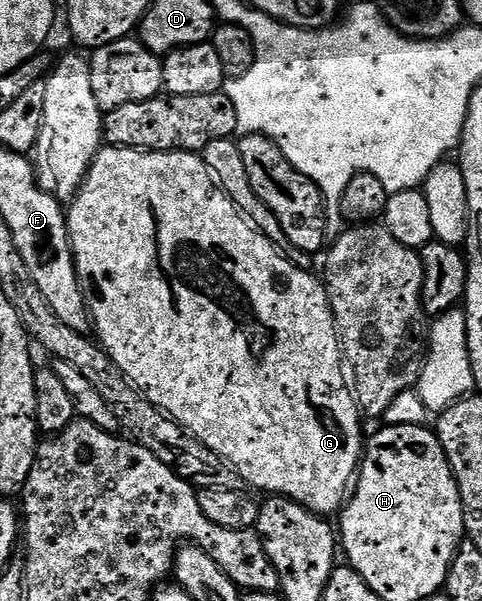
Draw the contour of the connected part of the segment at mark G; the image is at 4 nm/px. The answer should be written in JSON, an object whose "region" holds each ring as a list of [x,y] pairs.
{"region":[[[104,146],[99,152],[99,156],[91,162],[91,168],[87,170],[87,175],[83,179],[83,184],[79,186],[79,191],[74,199],[70,200],[69,210],[66,212],[67,228],[71,234],[71,244],[75,254],[75,268],[79,274],[79,284],[83,294],[89,297],[89,310],[91,312],[91,322],[93,324],[93,335],[100,347],[104,347],[109,353],[109,357],[121,369],[121,373],[129,382],[138,389],[153,406],[165,412],[168,417],[180,423],[186,431],[193,437],[200,439],[213,453],[220,455],[235,472],[243,478],[244,484],[256,487],[254,490],[267,491],[271,495],[283,495],[286,499],[297,501],[305,509],[309,509],[314,515],[331,517],[331,514],[338,512],[344,506],[349,495],[349,488],[356,478],[361,466],[361,460],[365,454],[365,434],[363,435],[363,423],[359,409],[359,400],[355,398],[355,392],[349,386],[348,376],[345,374],[345,363],[343,349],[339,341],[339,331],[335,327],[335,315],[331,312],[331,298],[327,296],[327,289],[322,278],[319,279],[311,271],[302,271],[297,265],[293,265],[290,259],[280,248],[273,246],[263,234],[252,225],[251,220],[243,212],[237,209],[235,202],[223,192],[222,187],[215,182],[215,176],[205,165],[202,154],[194,151],[139,151],[136,147],[112,147]]]}

